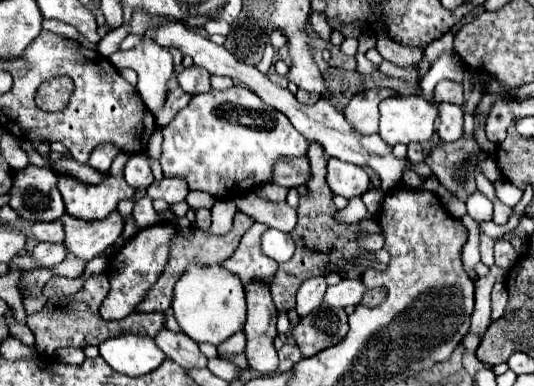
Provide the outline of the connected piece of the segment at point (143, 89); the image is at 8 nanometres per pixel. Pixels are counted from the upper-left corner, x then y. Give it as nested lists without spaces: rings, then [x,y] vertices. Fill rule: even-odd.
[[[142,36],[140,44],[126,52],[114,52],[110,62],[116,68],[132,68],[138,74],[136,90],[142,96],[148,110],[156,112],[166,100],[166,84],[172,76],[172,56],[166,48],[152,42],[152,38]]]

